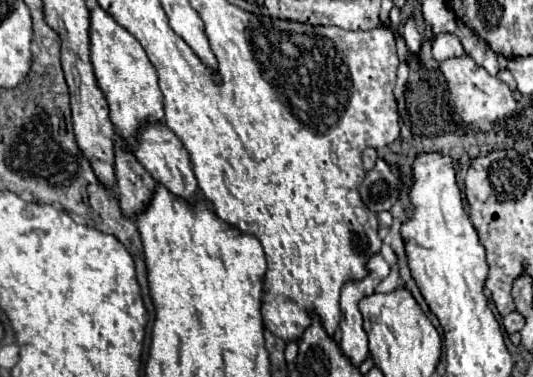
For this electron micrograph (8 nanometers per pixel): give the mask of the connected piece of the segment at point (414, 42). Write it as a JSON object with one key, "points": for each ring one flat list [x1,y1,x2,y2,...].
{"points":[[408,16,408,20,404,22,404,40,406,40,406,46,408,50,412,52,412,56,420,58,420,46,422,46,422,34,418,32,416,28,416,22,412,16]]}

